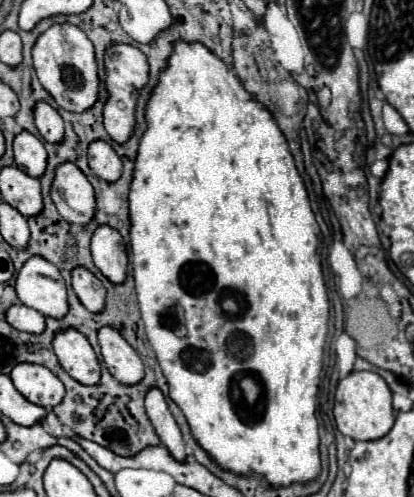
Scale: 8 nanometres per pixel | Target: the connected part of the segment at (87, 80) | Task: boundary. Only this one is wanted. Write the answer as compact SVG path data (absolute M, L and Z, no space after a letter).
M69 22L53 24L43 34L39 34L33 50L33 68L37 72L37 78L41 86L55 98L55 102L69 110L69 112L85 112L89 110L97 100L97 62L95 62L95 50L91 40L85 36L85 32Z

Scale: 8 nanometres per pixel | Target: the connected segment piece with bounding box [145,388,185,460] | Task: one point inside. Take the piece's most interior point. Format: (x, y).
(157, 410)

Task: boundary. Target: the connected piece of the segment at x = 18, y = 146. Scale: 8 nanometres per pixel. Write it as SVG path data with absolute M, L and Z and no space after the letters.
M19 132L13 140L13 156L15 166L21 168L25 174L39 178L47 164L47 152L37 136L31 132Z

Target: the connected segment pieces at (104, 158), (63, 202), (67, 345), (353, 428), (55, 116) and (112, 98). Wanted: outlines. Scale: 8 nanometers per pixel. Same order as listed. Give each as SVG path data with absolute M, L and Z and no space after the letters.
M93 140L87 148L87 158L95 176L107 182L115 182L121 176L121 158L105 140Z
M59 164L51 184L51 198L59 214L75 226L87 224L95 214L93 186L75 164Z
M63 328L55 332L53 350L63 370L81 384L97 384L101 366L85 336L75 328Z
M367 370L351 372L349 376L341 378L335 392L333 416L335 416L337 430L343 436L349 436L353 440L377 440L385 436L395 422L395 412L391 406L391 392L385 380L379 374L367 372Z
M37 102L33 114L35 114L35 126L47 142L55 144L55 142L63 140L63 120L51 104Z
M111 44L105 52L105 70L107 70L105 86L109 92L109 98L103 106L105 130L109 132L109 136L115 142L123 144L125 140L129 140L129 136L135 128L135 100L139 96L139 90L147 84L149 66L147 66L145 54L139 48L135 48L131 44Z

